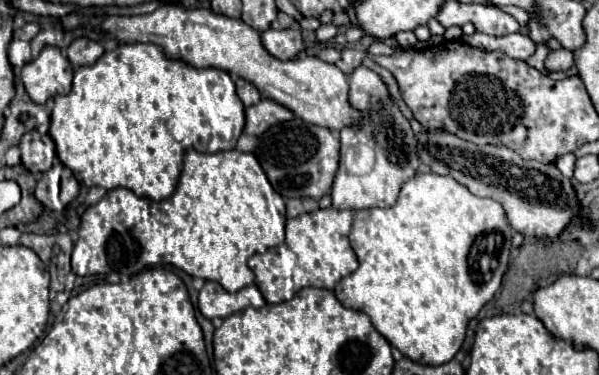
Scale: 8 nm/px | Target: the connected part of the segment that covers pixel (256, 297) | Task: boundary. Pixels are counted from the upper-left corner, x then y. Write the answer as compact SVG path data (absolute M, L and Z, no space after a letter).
M207 281L205 287L199 291L199 311L207 319L227 317L227 315L233 315L233 313L243 311L247 307L257 309L257 307L263 307L263 305L265 305L265 299L255 285L243 287L241 291L231 295L219 283Z

